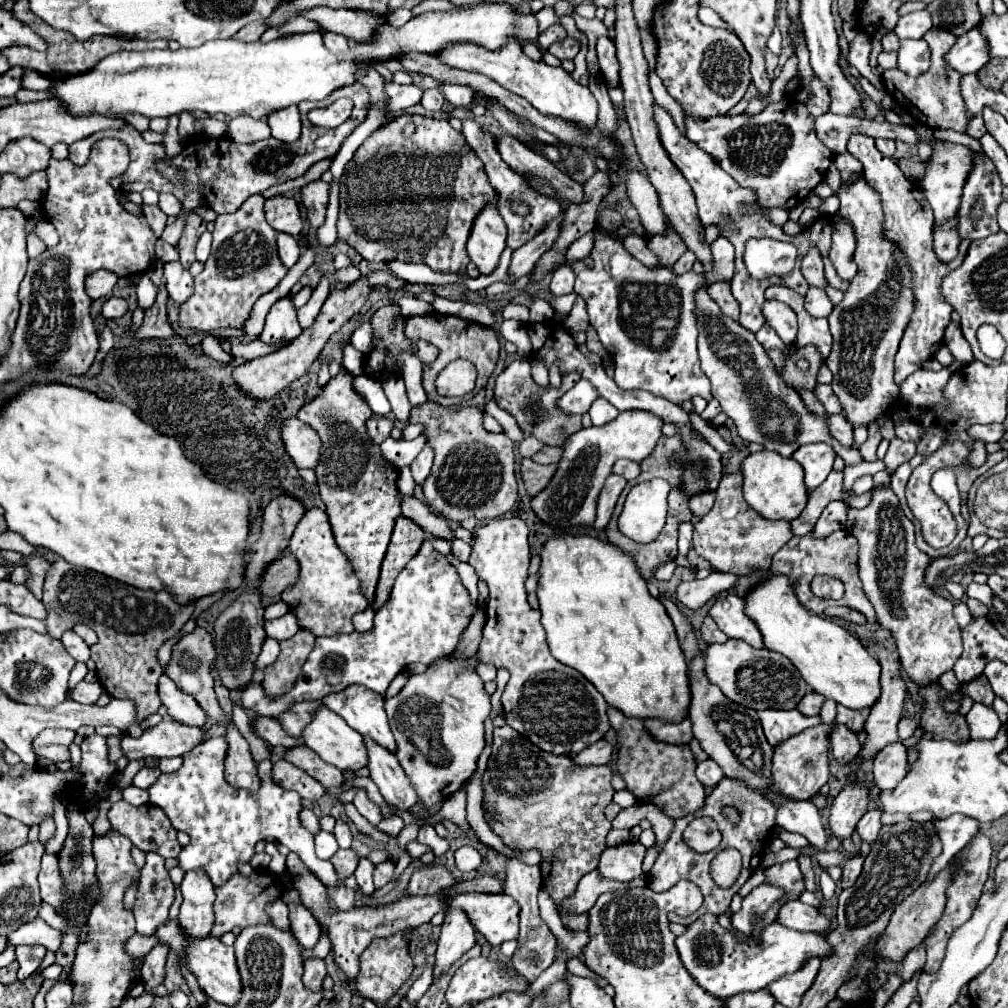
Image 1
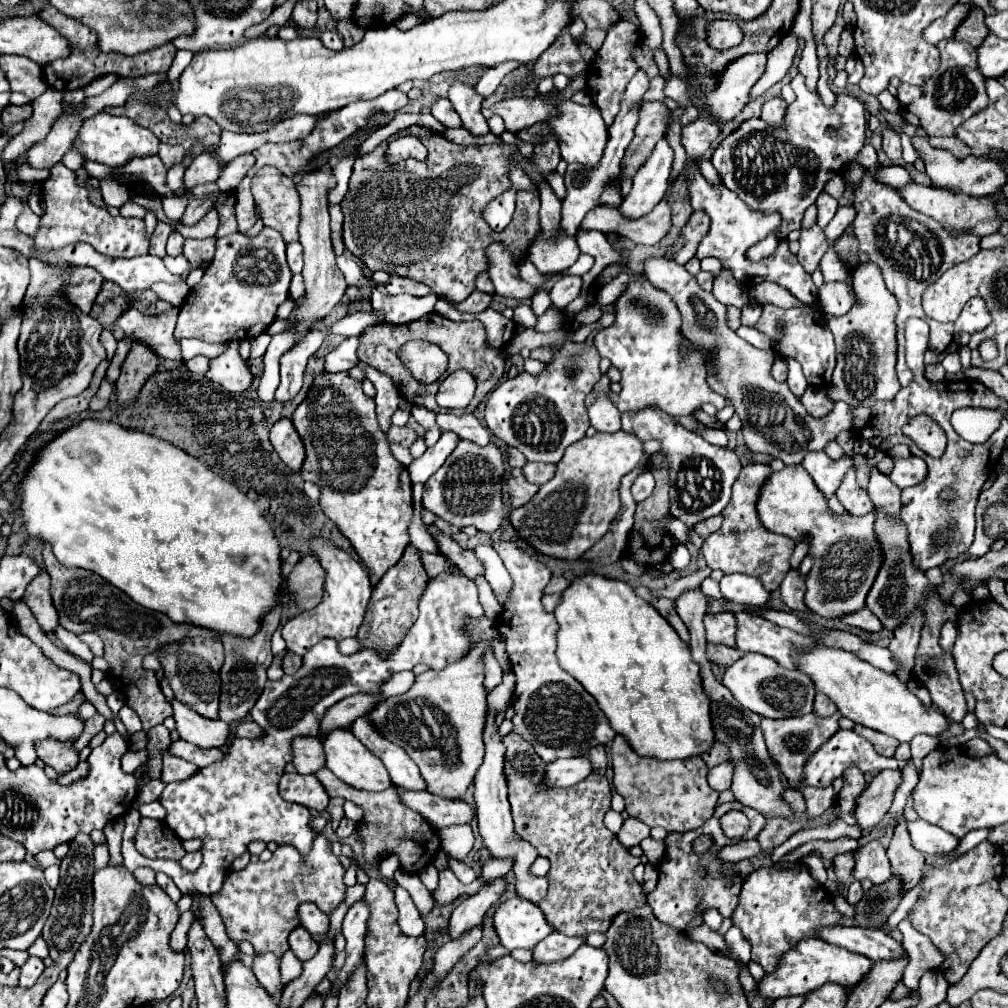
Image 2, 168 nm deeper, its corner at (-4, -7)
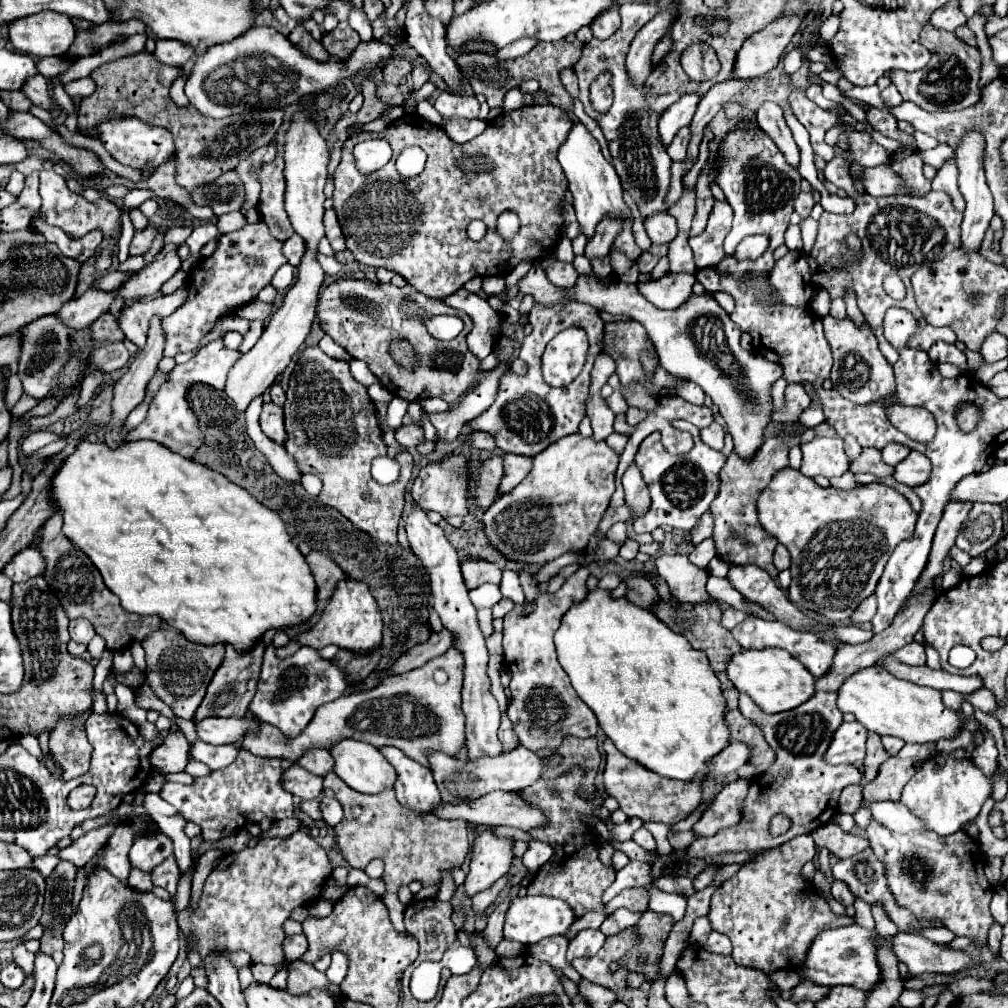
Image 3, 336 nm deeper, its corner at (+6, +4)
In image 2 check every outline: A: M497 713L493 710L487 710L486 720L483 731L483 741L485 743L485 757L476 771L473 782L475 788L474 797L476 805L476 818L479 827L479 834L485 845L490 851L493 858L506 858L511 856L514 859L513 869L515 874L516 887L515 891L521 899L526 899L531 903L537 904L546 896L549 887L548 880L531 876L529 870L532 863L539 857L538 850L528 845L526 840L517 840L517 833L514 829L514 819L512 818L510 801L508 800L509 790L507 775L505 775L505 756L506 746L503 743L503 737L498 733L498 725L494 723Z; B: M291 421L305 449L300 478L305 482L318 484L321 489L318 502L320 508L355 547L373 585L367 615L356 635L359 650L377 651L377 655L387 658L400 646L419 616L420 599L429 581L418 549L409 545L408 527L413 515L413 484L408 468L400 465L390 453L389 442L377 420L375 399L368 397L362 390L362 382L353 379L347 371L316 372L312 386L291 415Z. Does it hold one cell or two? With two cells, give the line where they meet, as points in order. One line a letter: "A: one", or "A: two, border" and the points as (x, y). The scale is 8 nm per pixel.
A: one
B: two, border (409, 546), (403, 551), (399, 561), (373, 586)

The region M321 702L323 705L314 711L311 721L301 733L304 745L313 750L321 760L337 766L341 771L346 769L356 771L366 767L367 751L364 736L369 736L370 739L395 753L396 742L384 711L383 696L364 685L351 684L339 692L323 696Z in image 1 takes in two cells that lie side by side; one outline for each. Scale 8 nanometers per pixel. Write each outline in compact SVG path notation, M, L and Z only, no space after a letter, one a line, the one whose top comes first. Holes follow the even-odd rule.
M351 684L339 692L323 696L321 702L342 716L349 728L395 753L396 742L384 711L383 696L364 685Z
M320 705L314 711L311 721L301 733L301 738L303 738L304 745L313 750L321 760L337 766L341 771L346 769L356 771L367 766L367 751L363 736L356 730L349 728L342 716L325 705Z

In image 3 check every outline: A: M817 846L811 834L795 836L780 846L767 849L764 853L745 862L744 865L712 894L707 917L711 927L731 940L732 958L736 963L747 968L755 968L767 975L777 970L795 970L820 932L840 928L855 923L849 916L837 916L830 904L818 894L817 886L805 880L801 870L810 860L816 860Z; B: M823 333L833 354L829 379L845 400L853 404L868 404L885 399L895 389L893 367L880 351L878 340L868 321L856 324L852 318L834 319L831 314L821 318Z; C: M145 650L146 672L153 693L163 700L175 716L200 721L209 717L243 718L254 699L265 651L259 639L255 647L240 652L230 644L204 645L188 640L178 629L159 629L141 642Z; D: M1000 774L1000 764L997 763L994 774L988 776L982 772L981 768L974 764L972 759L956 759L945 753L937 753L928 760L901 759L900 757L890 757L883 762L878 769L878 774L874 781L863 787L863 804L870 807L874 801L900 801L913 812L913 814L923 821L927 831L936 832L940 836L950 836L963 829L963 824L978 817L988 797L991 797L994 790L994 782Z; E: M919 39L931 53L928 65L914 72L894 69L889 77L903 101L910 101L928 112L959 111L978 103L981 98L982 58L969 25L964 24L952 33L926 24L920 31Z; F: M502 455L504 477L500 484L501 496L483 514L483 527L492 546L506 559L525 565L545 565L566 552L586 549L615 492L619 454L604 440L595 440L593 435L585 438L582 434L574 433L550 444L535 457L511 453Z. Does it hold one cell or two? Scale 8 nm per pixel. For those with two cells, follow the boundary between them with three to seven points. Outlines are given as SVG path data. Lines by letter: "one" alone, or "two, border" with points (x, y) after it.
A: one
B: one
C: two, border (225, 645), (223, 657), (207, 684), (205, 694), (195, 710), (194, 719)
D: two, border (922, 761), (901, 789), (899, 800)
E: two, border (952, 33), (963, 42), (976, 47)
F: two, border (533, 457), (528, 473), (512, 489), (501, 495)

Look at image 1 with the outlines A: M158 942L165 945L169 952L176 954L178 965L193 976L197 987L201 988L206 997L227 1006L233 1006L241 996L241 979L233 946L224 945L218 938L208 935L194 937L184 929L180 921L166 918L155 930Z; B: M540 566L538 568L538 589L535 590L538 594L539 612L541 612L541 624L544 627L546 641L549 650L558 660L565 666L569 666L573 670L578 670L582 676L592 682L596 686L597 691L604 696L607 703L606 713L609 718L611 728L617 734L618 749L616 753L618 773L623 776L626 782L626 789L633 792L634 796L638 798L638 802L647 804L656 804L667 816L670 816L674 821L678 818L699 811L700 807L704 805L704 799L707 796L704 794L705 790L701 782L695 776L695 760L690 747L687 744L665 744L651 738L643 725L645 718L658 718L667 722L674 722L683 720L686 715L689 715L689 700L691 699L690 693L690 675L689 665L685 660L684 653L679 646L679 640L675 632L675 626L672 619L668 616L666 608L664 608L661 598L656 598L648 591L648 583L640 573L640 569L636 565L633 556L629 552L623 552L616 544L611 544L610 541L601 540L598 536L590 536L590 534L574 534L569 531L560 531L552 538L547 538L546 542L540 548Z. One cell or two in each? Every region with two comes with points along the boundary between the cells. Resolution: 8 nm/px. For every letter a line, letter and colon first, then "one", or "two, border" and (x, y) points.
A: one
B: two, border (607, 705), (613, 705), (624, 714), (643, 720)

